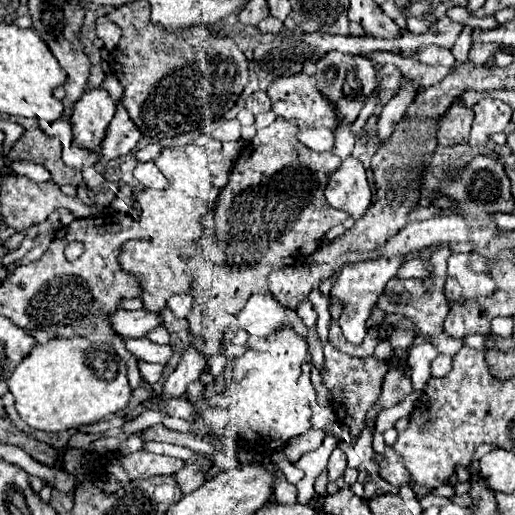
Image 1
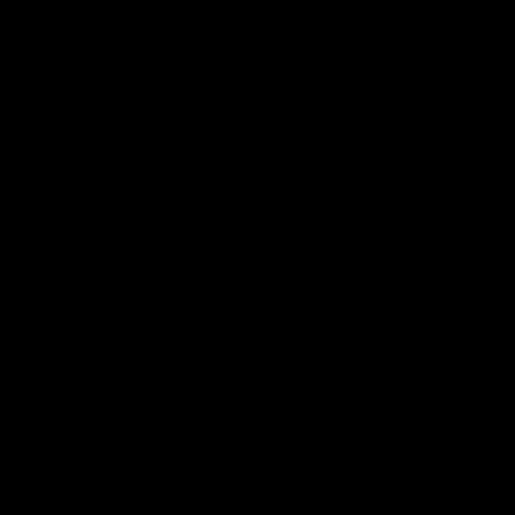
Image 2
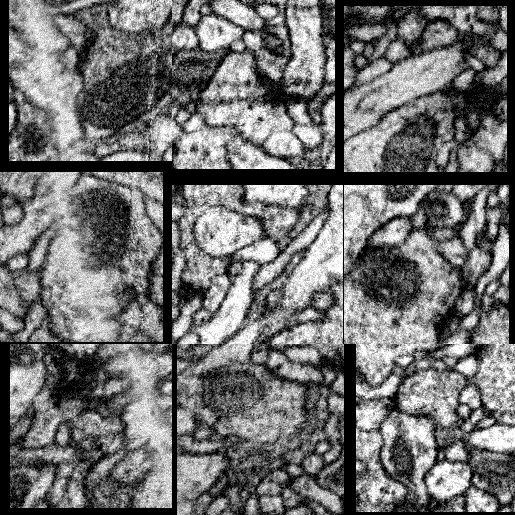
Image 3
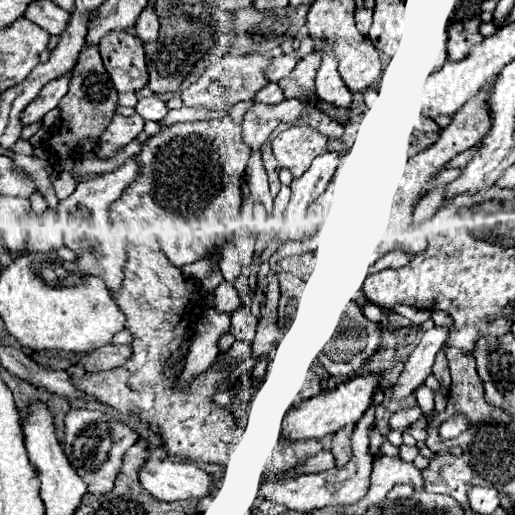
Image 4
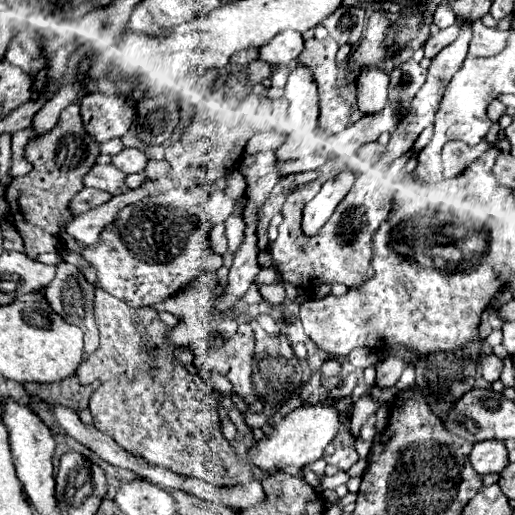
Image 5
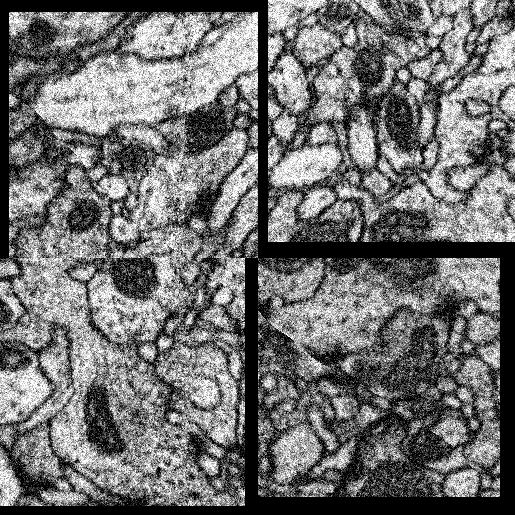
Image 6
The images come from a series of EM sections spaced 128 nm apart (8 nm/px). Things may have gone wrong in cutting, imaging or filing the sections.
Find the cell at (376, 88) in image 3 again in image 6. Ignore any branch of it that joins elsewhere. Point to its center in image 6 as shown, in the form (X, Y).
(303, 168)

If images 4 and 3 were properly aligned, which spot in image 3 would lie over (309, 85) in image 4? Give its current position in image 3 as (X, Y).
(212, 144)

